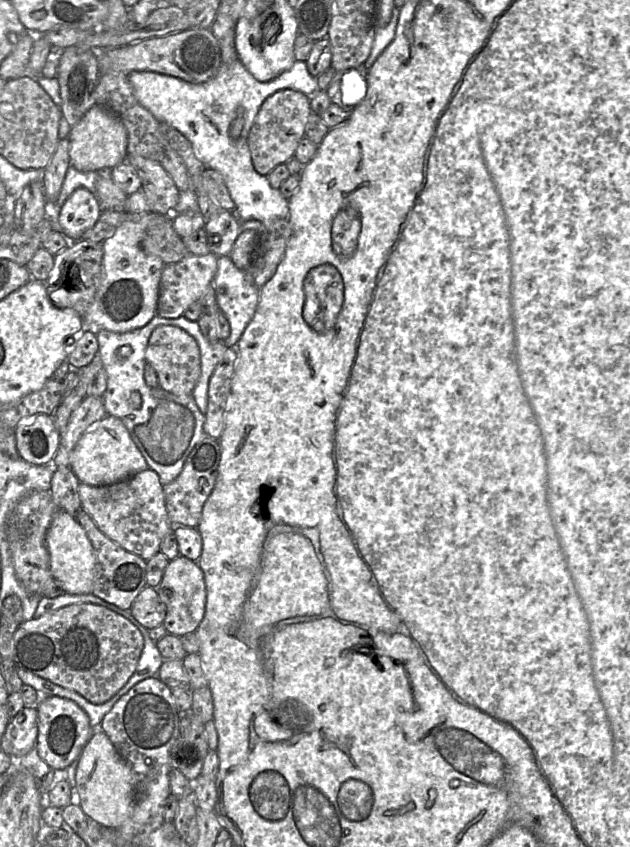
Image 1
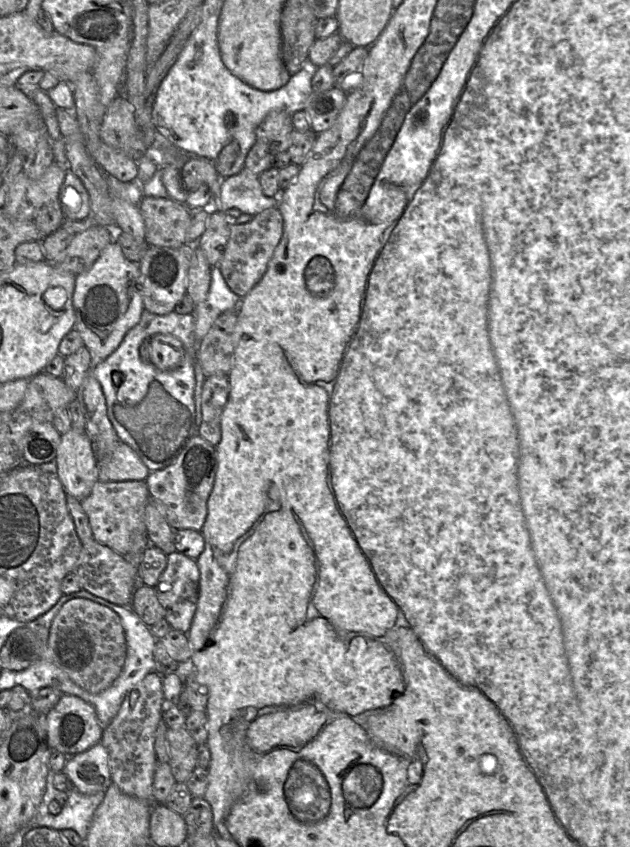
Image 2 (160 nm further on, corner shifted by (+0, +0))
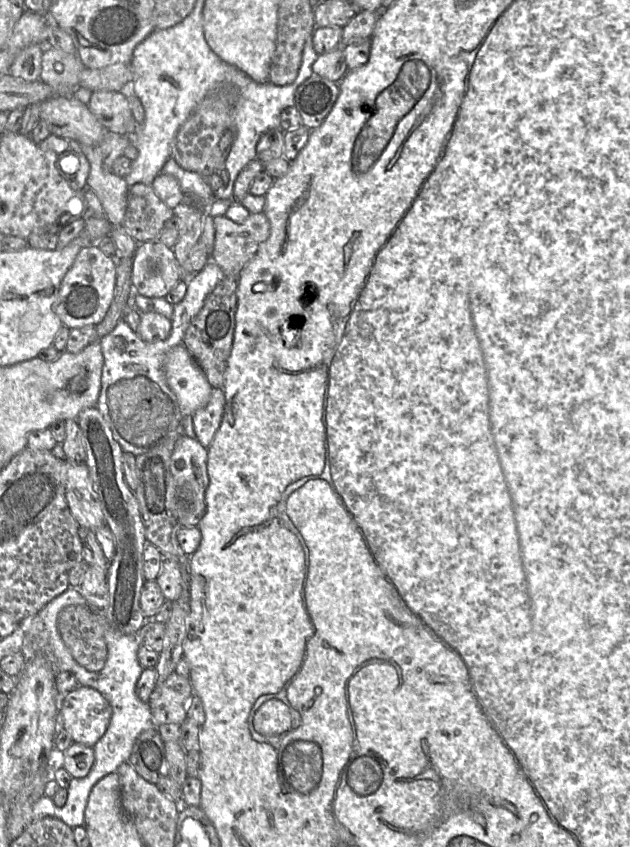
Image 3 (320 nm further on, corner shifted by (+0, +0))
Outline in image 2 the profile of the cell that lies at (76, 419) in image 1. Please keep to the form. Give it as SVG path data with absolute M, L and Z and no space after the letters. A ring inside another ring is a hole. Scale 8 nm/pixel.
M74 429L63 434L55 461L66 495L85 499L98 482L97 461L87 434Z

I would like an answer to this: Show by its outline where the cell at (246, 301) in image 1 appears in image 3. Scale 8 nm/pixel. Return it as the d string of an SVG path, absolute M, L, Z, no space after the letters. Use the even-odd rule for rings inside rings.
M210 259L204 268L187 279L187 291L179 303L173 305L174 313L171 319L171 332L162 342L151 346L150 350L163 353L178 339L184 339L186 329L191 319L200 311L206 297L225 277L221 268Z

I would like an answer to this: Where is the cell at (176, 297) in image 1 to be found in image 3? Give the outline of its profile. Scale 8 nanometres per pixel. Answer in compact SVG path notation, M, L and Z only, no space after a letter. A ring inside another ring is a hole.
M161 241L139 243L132 258L135 293L146 297L165 297L181 279L181 269L173 248Z

